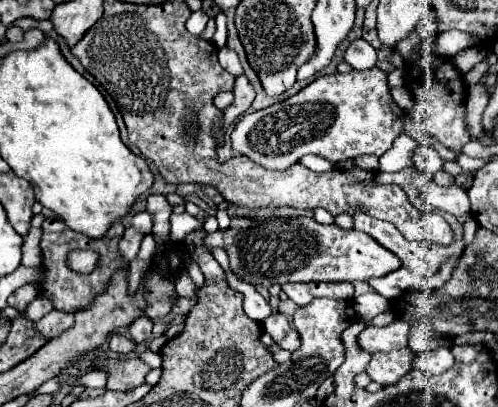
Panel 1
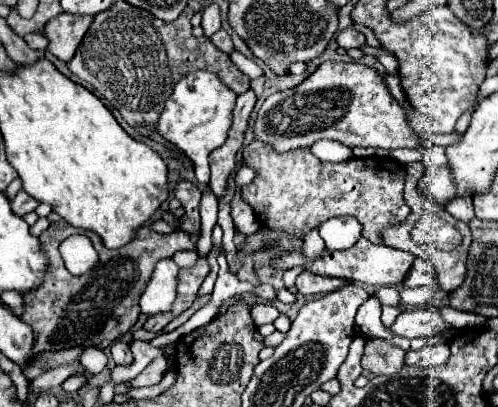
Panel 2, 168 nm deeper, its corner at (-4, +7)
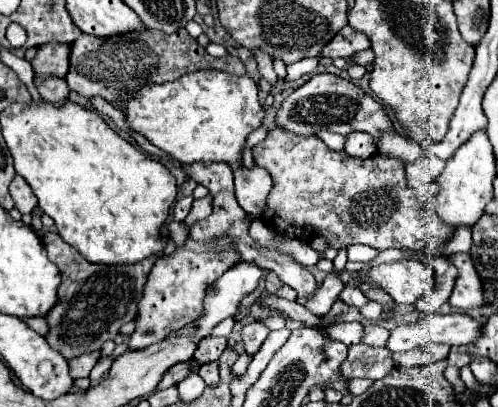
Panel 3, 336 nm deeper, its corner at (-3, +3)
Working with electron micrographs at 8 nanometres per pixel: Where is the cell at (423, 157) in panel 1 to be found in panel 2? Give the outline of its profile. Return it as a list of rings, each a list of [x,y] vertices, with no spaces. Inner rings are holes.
[[[323,62],[299,86],[271,94],[257,112],[255,136],[279,152],[311,146],[321,138],[385,150],[423,146],[409,128],[405,112],[389,94],[383,76],[355,62]]]

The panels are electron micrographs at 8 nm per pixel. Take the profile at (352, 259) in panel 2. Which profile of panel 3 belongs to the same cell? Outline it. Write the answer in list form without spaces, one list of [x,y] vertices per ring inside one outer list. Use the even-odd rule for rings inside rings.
[[[398,260],[368,266],[366,270],[352,272],[352,276],[386,290],[388,296],[400,304],[416,304],[420,294],[428,294],[436,286],[434,270],[418,260]]]

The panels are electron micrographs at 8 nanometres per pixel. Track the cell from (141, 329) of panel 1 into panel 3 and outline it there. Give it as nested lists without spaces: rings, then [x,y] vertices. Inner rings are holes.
[[[220,238],[208,244],[186,240],[184,248],[176,250],[170,256],[160,256],[150,270],[144,298],[138,304],[138,322],[136,330],[130,336],[130,348],[140,350],[150,344],[164,340],[170,332],[180,330],[184,324],[194,322],[202,312],[202,302],[206,296],[206,286],[216,282],[240,256],[232,248],[232,240]]]

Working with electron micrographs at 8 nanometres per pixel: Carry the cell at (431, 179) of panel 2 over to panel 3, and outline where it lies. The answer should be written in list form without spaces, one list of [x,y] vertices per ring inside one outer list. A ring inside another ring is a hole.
[[[428,154],[420,160],[416,160],[414,164],[406,166],[406,178],[408,178],[408,186],[418,188],[422,184],[428,184],[432,180],[438,180],[440,174],[444,170],[444,160]]]

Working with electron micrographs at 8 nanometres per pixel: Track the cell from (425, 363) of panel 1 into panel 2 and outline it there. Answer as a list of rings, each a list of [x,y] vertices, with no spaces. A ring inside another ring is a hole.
[[[435,342],[431,346],[425,346],[415,352],[405,354],[407,366],[437,366],[443,364],[449,358],[449,344],[447,342]]]

